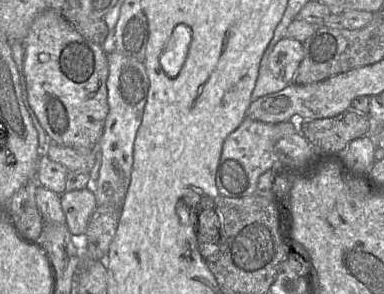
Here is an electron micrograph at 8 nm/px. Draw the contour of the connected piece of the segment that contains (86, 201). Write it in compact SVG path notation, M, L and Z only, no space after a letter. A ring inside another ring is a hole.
M89 189L65 191L60 195L65 223L73 236L84 235L88 223L97 208L96 196Z

